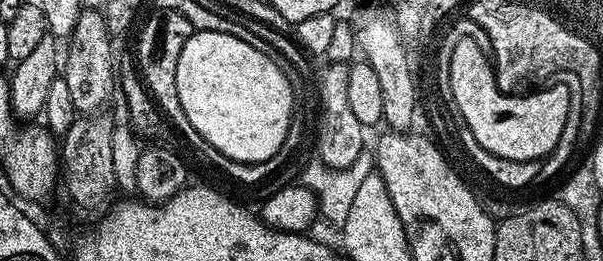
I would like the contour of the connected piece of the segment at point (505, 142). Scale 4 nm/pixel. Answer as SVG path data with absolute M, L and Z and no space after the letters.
M465 38L455 45L450 59L450 79L451 93L455 93L455 105L459 105L459 113L463 113L463 121L467 121L471 133L475 133L475 141L500 159L512 161L517 165L528 164L530 162L528 159L544 160L555 149L559 135L569 122L567 84L557 81L553 83L554 87L542 86L537 89L542 91L537 91L534 95L531 95L532 93L504 95L496 87L494 64L490 56L473 39Z

